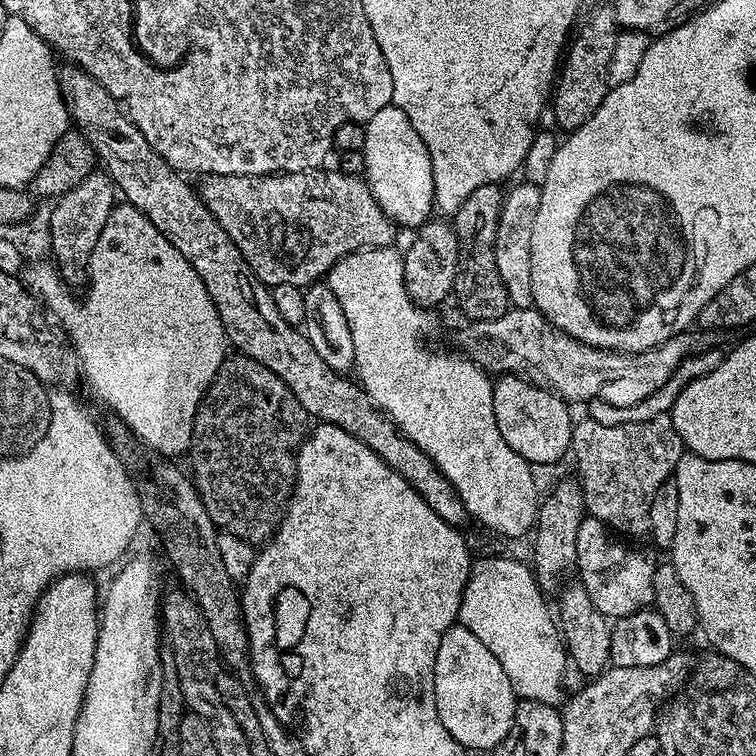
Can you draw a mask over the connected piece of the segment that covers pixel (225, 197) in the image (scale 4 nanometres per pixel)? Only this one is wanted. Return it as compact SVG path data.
M321 166L311 168L305 172L282 172L270 176L206 176L203 177L198 184L198 195L206 207L210 210L212 217L218 222L218 226L222 226L222 230L226 230L226 234L230 234L230 238L234 242L234 246L238 246L238 250L242 254L242 258L246 258L246 262L250 266L252 273L257 276L263 284L275 286L277 284L293 284L301 290L317 283L321 278L327 277L328 271L332 269L342 258L346 258L352 252L358 252L365 248L391 248L393 247L397 225L393 224L387 214L382 210L382 206L378 206L378 202L374 198L372 189L368 186L368 181L359 176L347 176L339 170L327 172L327 167Z

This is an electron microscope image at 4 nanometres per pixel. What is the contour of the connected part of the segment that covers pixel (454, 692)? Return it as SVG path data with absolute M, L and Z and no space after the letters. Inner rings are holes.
M453 626L446 630L446 634L442 634L442 642L438 642L438 654L434 658L434 702L438 706L438 718L442 718L442 726L446 726L454 742L461 744L465 750L472 751L473 748L476 752L487 753L497 748L506 734L510 734L518 697L498 658L494 658L494 654L490 654L486 645L476 635L470 634L470 630Z

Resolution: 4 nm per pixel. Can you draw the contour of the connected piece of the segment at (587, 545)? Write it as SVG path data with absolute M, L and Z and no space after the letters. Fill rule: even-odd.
M585 515L582 526L578 526L578 550L574 568L577 573L580 571L579 583L583 584L586 594L590 594L590 602L594 602L594 606L609 618L641 612L652 604L654 594L657 561L651 560L646 553L636 548L627 548L623 542L623 539L613 535L607 524L593 516Z

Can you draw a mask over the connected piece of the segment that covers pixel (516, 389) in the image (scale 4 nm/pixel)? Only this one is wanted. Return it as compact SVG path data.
M501 375L492 385L492 397L494 398L494 422L498 422L498 434L506 438L506 446L510 446L514 454L518 454L533 466L556 464L563 456L569 455L574 416L568 413L569 405L559 396L555 396L547 388L540 388L528 380L523 380L521 376Z

